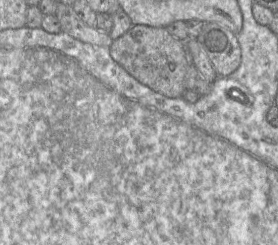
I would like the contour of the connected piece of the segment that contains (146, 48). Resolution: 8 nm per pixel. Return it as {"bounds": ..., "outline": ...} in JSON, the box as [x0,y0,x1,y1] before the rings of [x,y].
{"bounds":[109,25,190,97],"outline":[[[133,25],[109,46],[112,59],[132,77],[167,97],[182,97],[190,54],[185,43],[173,37],[166,28]]]}

